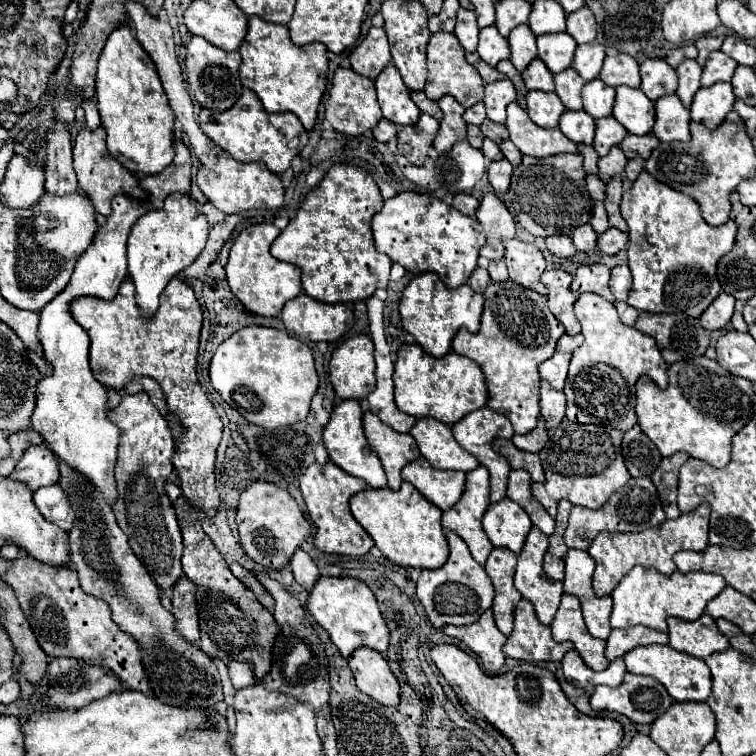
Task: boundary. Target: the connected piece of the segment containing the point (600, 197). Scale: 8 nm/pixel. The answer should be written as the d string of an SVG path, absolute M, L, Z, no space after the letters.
M586 175L586 189L590 193L592 199L596 201L604 201L604 191L606 191L606 185L596 177L596 175Z

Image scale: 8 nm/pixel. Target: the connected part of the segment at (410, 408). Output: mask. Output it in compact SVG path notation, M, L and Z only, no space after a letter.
M418 343L402 345L394 363L394 401L402 413L414 417L434 417L446 425L454 425L470 411L486 405L488 391L480 367L462 355L448 353L440 359L424 353Z

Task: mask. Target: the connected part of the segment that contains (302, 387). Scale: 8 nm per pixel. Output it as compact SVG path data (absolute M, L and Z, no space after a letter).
M244 327L228 337L210 361L210 385L214 391L250 423L278 429L304 421L310 399L318 389L314 357L306 343L272 327Z

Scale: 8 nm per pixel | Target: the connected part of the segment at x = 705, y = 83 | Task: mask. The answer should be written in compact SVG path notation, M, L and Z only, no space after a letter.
M712 51L712 55L708 55L706 65L704 65L704 73L702 73L702 87L710 87L718 81L730 81L736 69L736 61L728 55L724 55L722 51Z

